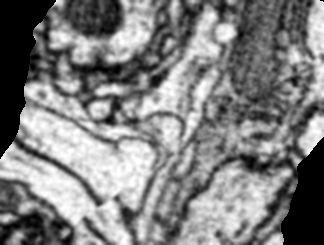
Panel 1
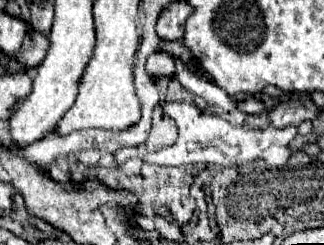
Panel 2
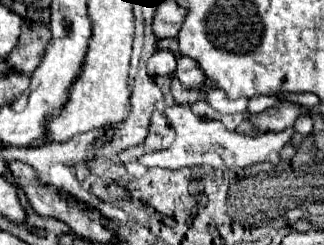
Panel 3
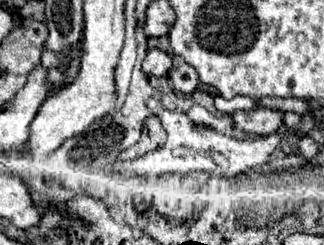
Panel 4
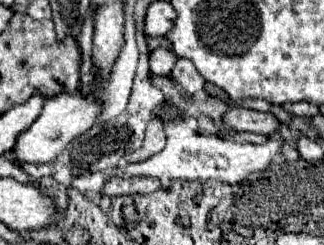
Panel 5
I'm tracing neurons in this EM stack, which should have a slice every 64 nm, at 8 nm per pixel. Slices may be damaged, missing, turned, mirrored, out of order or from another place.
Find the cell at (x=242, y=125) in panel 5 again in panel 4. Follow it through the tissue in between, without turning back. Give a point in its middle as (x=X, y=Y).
(x=262, y=123)

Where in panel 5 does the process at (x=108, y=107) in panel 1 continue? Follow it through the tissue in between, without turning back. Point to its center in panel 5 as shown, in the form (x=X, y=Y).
(x=162, y=61)

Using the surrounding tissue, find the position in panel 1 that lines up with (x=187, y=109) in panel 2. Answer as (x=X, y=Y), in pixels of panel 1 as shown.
(x=152, y=99)

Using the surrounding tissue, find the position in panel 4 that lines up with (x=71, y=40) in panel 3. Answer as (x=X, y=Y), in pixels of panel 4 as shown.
(x=66, y=40)

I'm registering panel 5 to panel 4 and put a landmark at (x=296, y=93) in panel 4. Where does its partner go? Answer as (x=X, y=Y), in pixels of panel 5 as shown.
(x=301, y=93)

